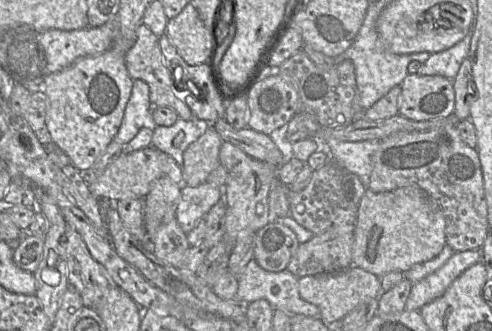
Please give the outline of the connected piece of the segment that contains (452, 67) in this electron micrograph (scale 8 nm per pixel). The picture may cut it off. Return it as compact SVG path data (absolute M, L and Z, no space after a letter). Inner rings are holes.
M473 24L468 34L454 46L441 52L432 53L417 73L421 75L440 75L453 80L462 62L469 56L472 36Z

